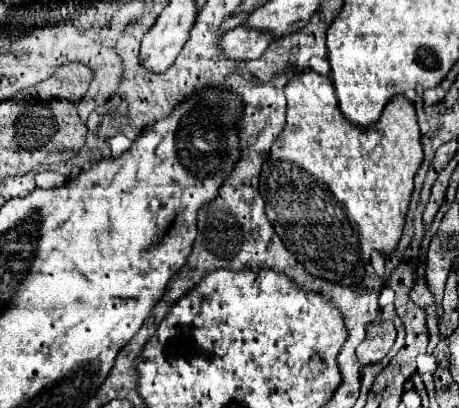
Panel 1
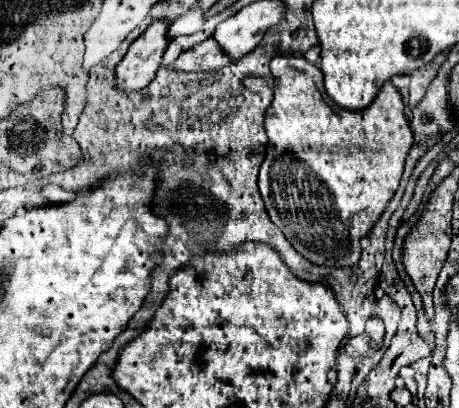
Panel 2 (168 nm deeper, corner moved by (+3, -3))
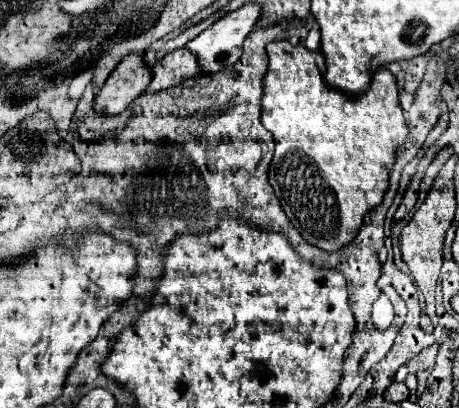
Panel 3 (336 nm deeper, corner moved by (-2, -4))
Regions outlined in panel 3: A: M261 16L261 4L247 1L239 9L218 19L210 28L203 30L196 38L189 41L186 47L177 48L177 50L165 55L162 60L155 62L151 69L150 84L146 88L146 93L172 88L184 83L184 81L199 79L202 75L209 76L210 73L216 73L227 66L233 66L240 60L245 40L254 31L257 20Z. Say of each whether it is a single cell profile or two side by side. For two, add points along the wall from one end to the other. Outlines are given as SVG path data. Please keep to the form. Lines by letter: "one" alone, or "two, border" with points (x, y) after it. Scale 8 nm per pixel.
A: two, border (185, 48), (188, 48), (196, 56), (197, 63), (203, 74)

